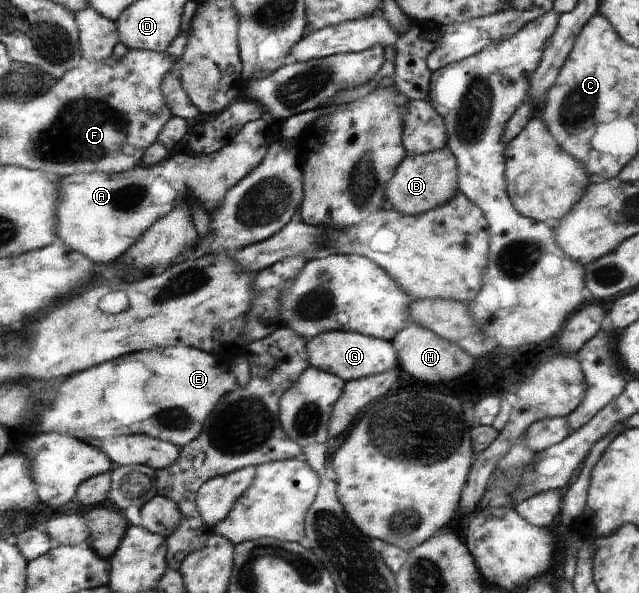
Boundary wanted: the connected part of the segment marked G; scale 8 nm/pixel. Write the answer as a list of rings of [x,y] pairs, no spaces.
[[[328,331],[307,340],[307,361],[310,367],[331,372],[344,381],[399,369],[398,349],[392,341],[349,331]]]

